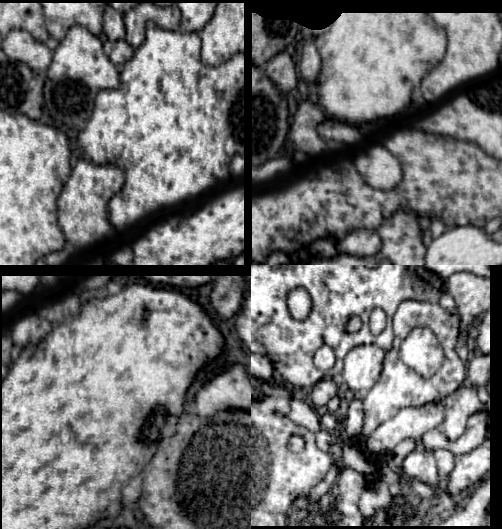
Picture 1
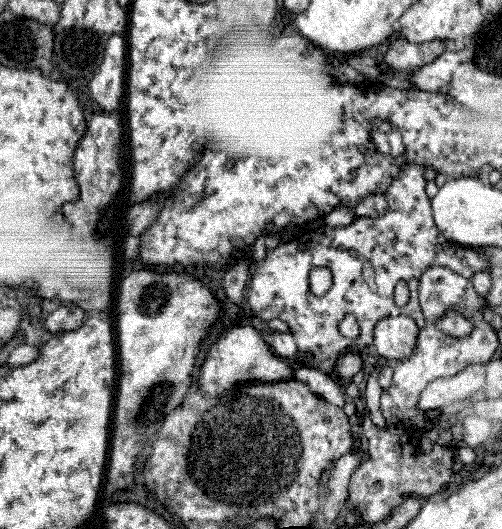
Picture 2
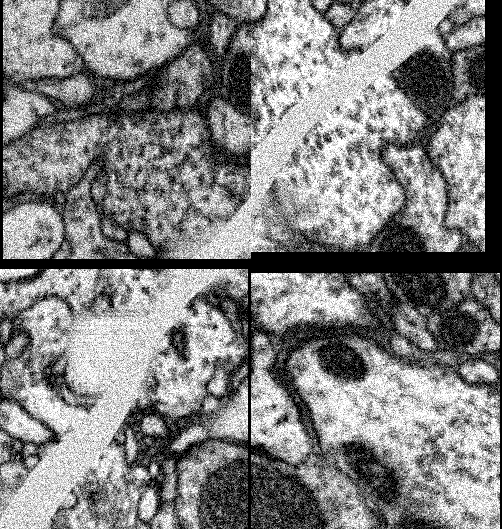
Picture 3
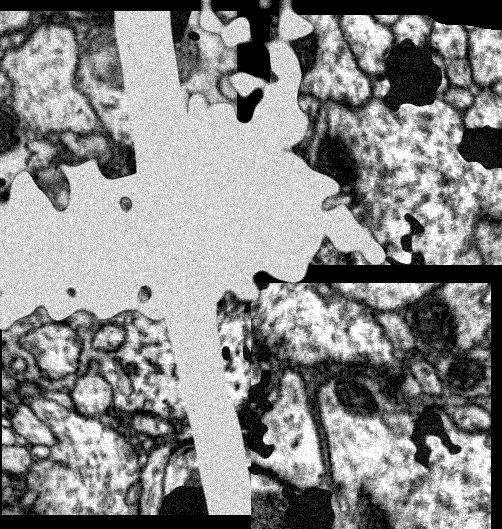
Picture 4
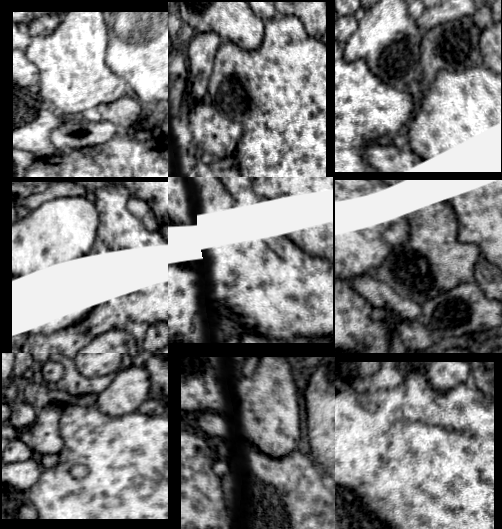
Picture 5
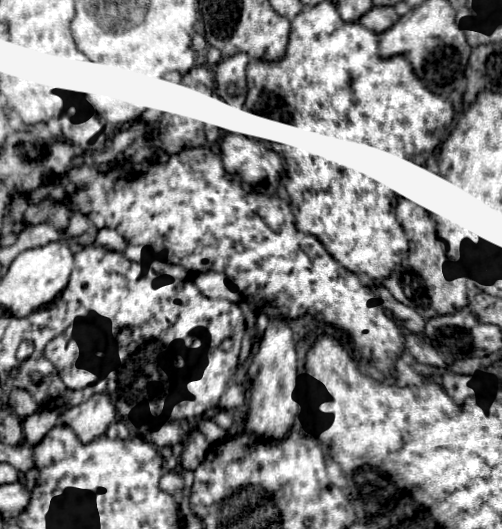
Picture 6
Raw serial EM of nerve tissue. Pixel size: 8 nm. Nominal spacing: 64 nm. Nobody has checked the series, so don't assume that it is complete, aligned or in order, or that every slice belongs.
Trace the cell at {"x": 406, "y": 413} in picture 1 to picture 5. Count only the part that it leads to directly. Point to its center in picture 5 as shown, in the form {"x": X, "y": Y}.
{"x": 42, "y": 437}

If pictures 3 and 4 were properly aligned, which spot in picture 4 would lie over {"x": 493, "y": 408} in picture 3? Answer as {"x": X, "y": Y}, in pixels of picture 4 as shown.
{"x": 479, "y": 452}

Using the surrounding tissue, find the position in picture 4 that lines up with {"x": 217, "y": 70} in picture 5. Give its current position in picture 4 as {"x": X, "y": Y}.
{"x": 320, "y": 143}

